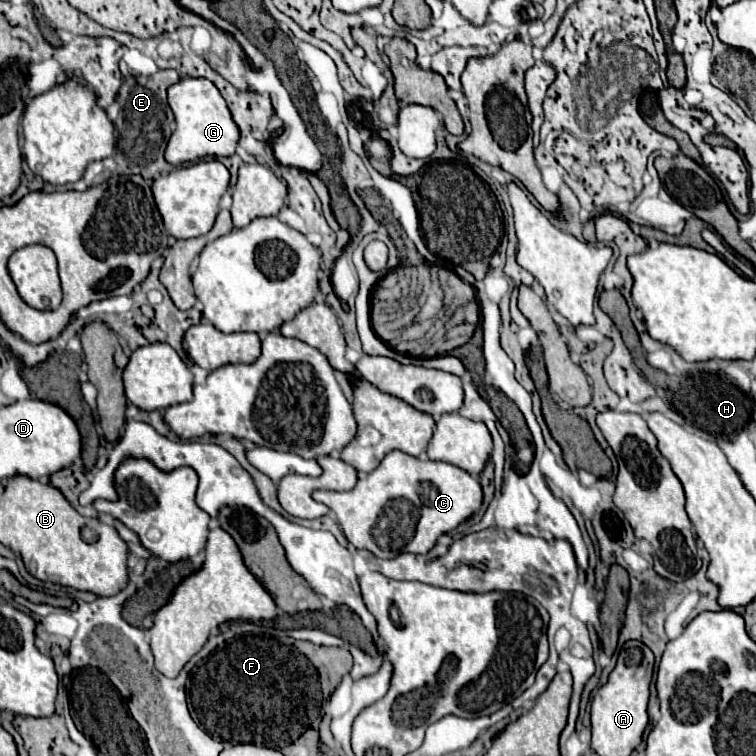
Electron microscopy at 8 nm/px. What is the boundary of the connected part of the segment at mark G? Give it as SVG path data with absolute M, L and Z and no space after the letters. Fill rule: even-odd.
M181 78L167 90L167 94L169 106L175 114L175 130L165 150L165 160L169 164L195 162L205 156L223 158L235 154L239 142L239 128L233 122L231 112L213 82L205 78Z

